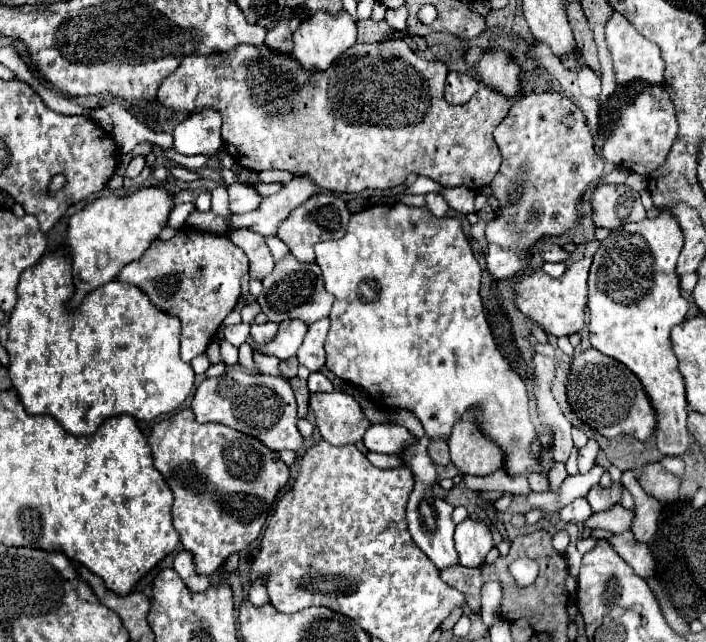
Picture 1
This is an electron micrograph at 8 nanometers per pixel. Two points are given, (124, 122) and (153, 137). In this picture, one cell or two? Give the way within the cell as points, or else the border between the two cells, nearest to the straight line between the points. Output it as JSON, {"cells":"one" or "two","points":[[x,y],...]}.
{"cells":"one","points":[[138,127]]}

